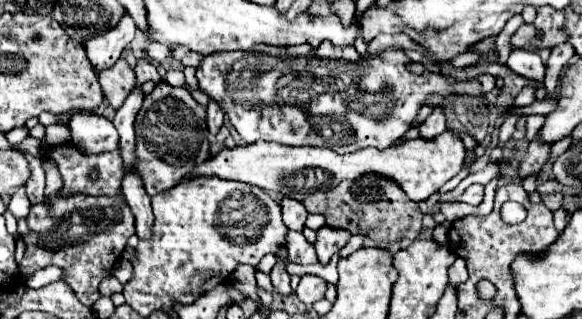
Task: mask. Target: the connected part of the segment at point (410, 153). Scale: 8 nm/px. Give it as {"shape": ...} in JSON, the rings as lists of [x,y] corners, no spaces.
{"shape":[[[445,130],[435,140],[407,140],[401,144],[393,144],[387,150],[363,148],[353,154],[337,154],[329,148],[311,148],[311,146],[281,146],[269,142],[255,142],[247,146],[237,146],[233,150],[223,148],[209,160],[205,160],[193,174],[187,174],[185,180],[197,176],[217,176],[223,180],[237,180],[251,186],[259,186],[263,190],[275,190],[283,196],[305,200],[305,194],[317,190],[329,190],[337,186],[341,180],[357,180],[367,172],[375,172],[379,176],[395,180],[405,194],[415,200],[427,200],[435,194],[447,180],[451,180],[465,164],[467,150],[463,146],[461,136],[451,130]]]}

